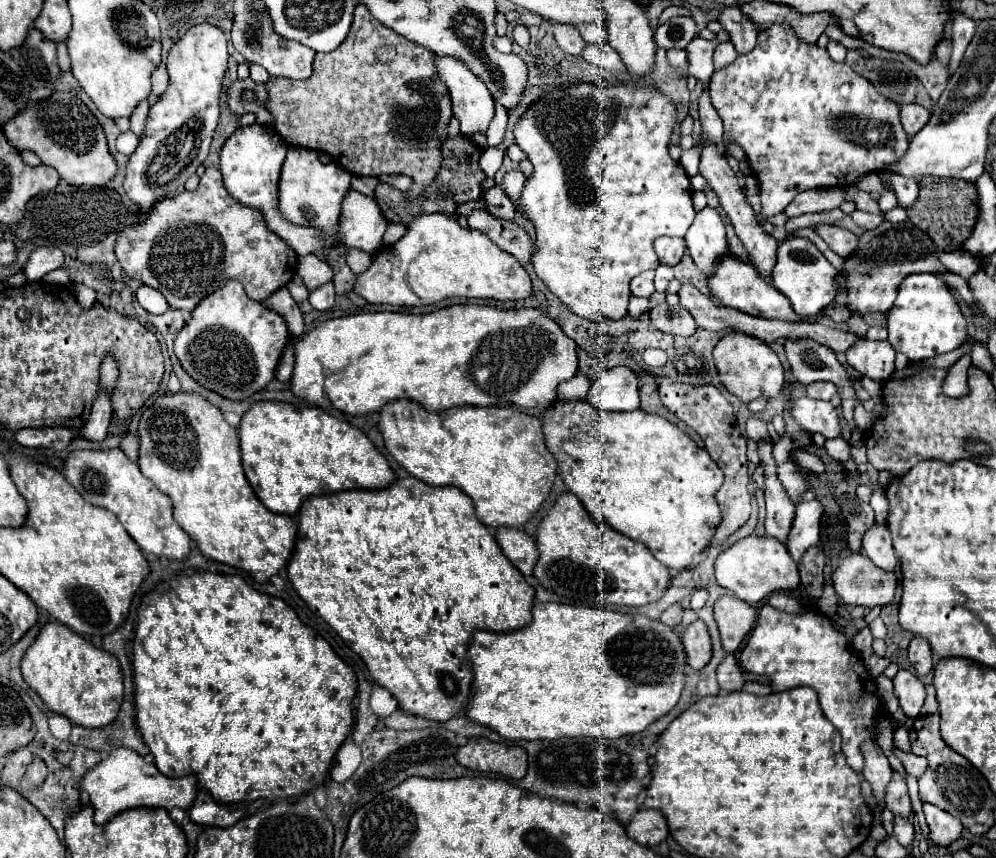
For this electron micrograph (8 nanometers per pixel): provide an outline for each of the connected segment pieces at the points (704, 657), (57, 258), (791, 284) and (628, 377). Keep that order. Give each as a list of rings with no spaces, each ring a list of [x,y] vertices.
[[[698,619],[696,623],[692,623],[684,633],[682,633],[682,643],[686,647],[686,655],[688,655],[688,665],[698,671],[702,667],[708,665],[710,657],[712,657],[712,641],[710,641],[710,633],[708,627],[702,619]]]
[[[40,247],[28,257],[24,273],[28,281],[40,281],[40,277],[44,277],[48,271],[54,271],[62,265],[64,265],[62,251],[58,251],[56,247]]]
[[[788,237],[778,247],[778,261],[772,273],[772,283],[780,293],[784,293],[792,301],[792,307],[798,315],[808,317],[828,307],[834,301],[836,291],[840,289],[836,281],[838,275],[840,273],[830,265],[830,261],[822,255],[822,251],[810,239]]]
[[[628,367],[606,369],[592,385],[586,397],[598,411],[636,411],[640,409],[638,379]]]

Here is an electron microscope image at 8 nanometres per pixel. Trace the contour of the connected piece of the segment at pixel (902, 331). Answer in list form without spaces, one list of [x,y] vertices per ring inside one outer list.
[[[934,273],[908,275],[900,289],[894,307],[888,313],[888,343],[908,359],[930,359],[960,347],[968,339],[968,321],[960,311],[958,301],[950,293],[944,279]]]

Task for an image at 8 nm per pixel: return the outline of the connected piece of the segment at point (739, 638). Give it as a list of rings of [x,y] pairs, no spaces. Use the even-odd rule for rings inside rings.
[[[726,593],[718,599],[714,615],[720,627],[722,645],[728,653],[736,653],[742,647],[746,635],[752,631],[758,619],[756,613],[756,607],[744,603],[742,599],[736,599],[736,595],[732,593]]]

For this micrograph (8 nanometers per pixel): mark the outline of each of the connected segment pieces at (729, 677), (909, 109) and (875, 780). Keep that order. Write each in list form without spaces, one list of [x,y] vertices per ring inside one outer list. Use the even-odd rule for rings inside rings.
[[[728,655],[718,667],[718,683],[722,693],[734,693],[744,687],[744,673],[734,655]]]
[[[916,103],[902,105],[902,107],[900,107],[900,121],[902,121],[904,131],[906,131],[910,137],[916,135],[916,133],[928,123],[928,119],[930,119],[930,113],[928,113],[924,107],[916,105]]]
[[[866,739],[862,743],[862,755],[866,761],[862,775],[872,785],[878,805],[884,805],[884,789],[886,789],[888,781],[892,779],[892,767],[874,739]]]

